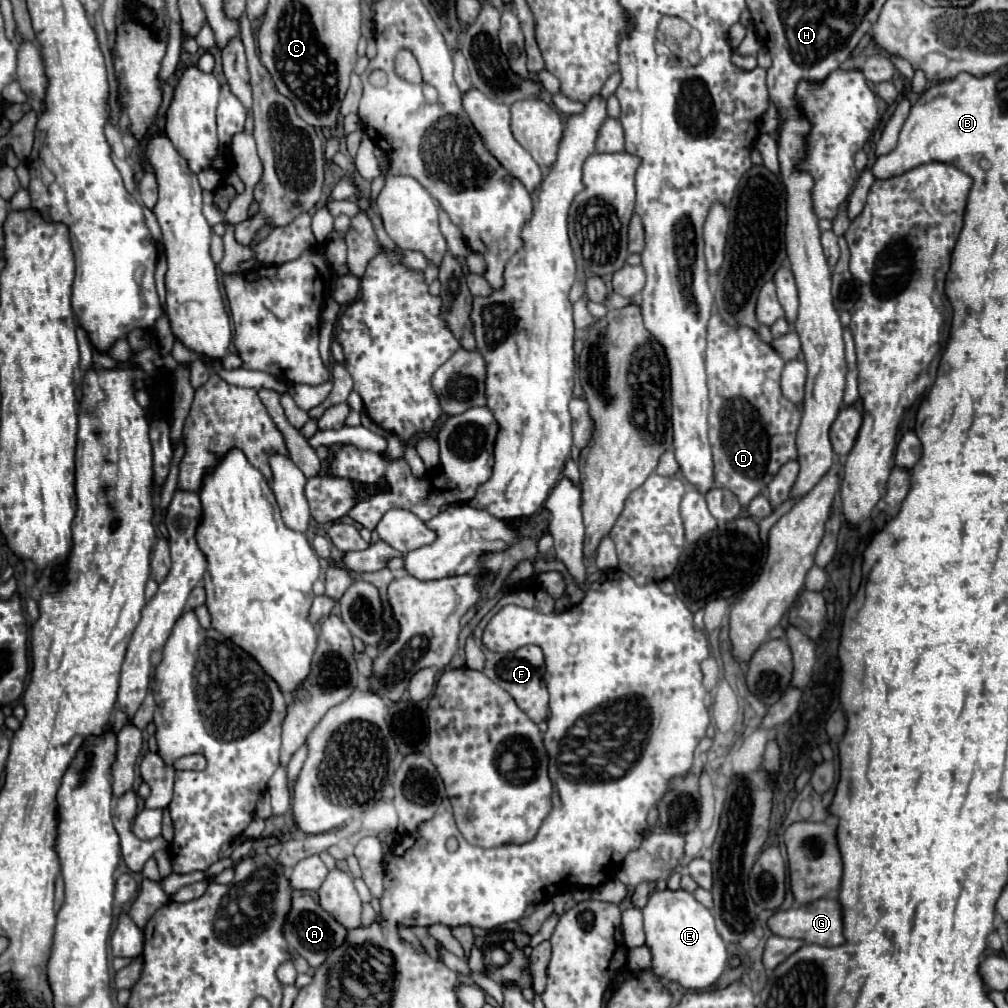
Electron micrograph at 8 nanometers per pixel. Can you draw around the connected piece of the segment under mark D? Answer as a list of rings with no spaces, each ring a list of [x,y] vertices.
[[[714,314],[708,324],[708,348],[706,348],[706,374],[710,390],[710,444],[714,456],[714,484],[732,490],[738,496],[742,508],[758,496],[788,460],[796,460],[796,432],[800,426],[800,410],[780,392],[780,374],[784,360],[776,350],[764,344],[754,330],[732,328],[720,322]]]

